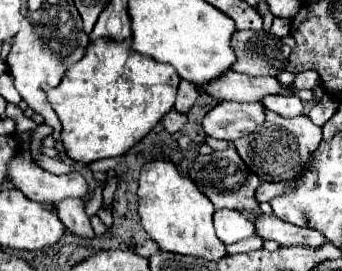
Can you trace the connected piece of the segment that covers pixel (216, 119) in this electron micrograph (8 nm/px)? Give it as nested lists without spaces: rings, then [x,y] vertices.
[[[220,102],[202,120],[206,136],[234,142],[236,138],[254,132],[264,122],[264,106],[260,102]]]

